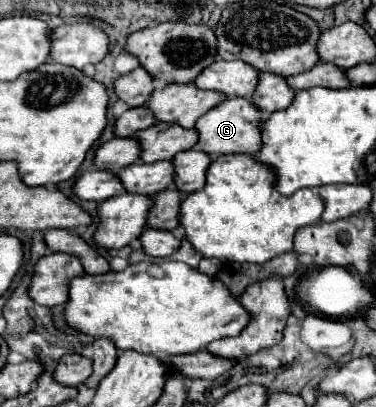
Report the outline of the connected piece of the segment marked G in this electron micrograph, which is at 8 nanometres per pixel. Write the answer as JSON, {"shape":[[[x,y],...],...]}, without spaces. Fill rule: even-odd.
{"shape":[[[231,97],[221,101],[217,107],[201,115],[195,123],[195,129],[199,133],[199,149],[207,155],[227,155],[227,153],[243,153],[243,155],[255,155],[261,149],[261,131],[259,131],[259,111],[249,99]]]}

